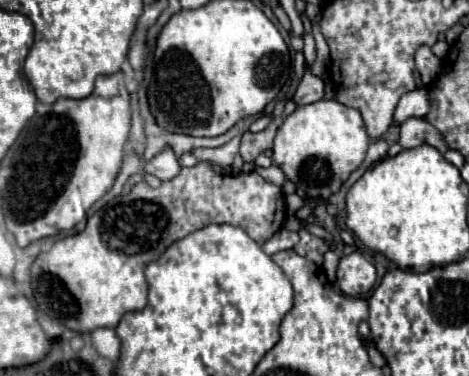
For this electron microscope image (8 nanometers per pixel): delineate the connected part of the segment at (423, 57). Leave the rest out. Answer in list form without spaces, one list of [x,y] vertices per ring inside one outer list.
[[[424,45],[416,51],[416,69],[420,73],[422,85],[430,85],[434,81],[434,77],[440,71],[440,65],[442,65],[442,61],[430,51],[430,47]]]

